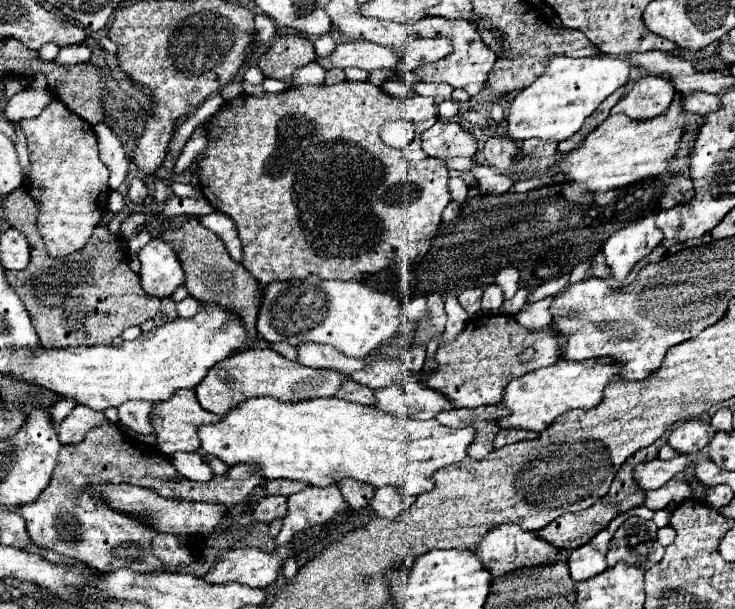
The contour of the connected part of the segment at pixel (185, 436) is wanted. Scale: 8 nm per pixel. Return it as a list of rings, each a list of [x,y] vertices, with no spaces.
[[[177,389],[171,399],[161,401],[159,405],[153,407],[149,421],[155,429],[159,451],[165,455],[173,455],[177,451],[197,451],[199,449],[197,427],[207,425],[207,423],[215,423],[215,421],[219,421],[219,417],[201,409],[201,405],[199,405],[199,401],[191,389]]]

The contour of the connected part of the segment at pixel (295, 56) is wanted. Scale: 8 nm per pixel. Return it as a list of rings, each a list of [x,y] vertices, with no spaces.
[[[279,35],[275,43],[257,59],[257,67],[265,77],[285,83],[289,81],[291,85],[291,73],[311,61],[315,61],[315,49],[307,37]]]

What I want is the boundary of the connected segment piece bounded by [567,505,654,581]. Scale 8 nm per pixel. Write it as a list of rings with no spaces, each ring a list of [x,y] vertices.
[[[642,505],[635,509],[631,509],[628,512],[621,513],[603,529],[599,531],[587,545],[581,545],[577,549],[573,549],[569,553],[569,569],[571,569],[571,577],[575,581],[585,581],[585,579],[591,579],[599,573],[603,573],[607,569],[607,563],[605,563],[605,553],[609,549],[609,543],[611,543],[611,537],[613,533],[617,531],[619,525],[625,521],[625,517],[636,515],[641,519],[651,520],[654,515],[654,511]]]

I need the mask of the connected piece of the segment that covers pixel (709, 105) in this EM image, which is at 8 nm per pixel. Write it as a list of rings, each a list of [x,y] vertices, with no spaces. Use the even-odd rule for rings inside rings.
[[[691,91],[691,93],[683,95],[683,109],[689,113],[705,115],[705,113],[717,109],[717,97],[709,95],[709,93],[701,93],[701,91]]]

